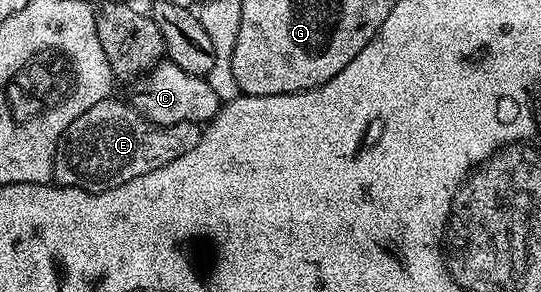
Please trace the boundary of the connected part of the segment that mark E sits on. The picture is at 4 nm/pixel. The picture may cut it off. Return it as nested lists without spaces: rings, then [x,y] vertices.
[[[110,98],[91,106],[67,126],[67,130],[57,142],[55,162],[53,163],[53,180],[62,188],[78,188],[84,192],[106,192],[115,186],[123,186],[133,178],[143,174],[151,174],[151,170],[159,170],[159,166],[167,166],[167,162],[175,162],[189,150],[199,146],[199,138],[203,131],[202,125],[191,122],[178,124],[153,124],[133,109],[132,103],[125,104],[118,98]]]

